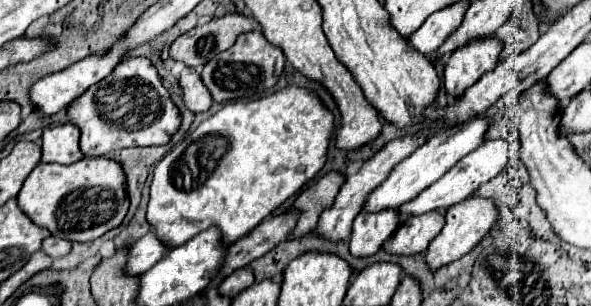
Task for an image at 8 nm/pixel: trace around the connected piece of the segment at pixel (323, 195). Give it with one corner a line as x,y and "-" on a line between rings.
329,171
315,185
307,187
295,199
291,209
299,209
301,217
299,217
299,223
297,223
295,231
291,233
291,237
301,237
303,233
311,233
317,227
321,213
325,209
329,209
329,205
333,205
333,201
337,197
341,185
345,183
345,179
347,177
341,171

